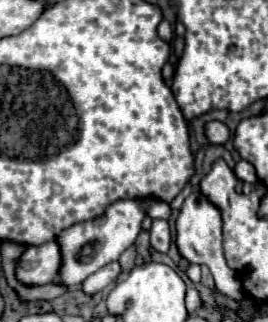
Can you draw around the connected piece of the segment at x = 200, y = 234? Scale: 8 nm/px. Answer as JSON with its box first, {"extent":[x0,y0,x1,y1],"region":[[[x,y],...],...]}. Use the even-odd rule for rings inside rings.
{"extent":[176,191,244,301],"region":[[[192,191],[190,197],[184,201],[180,213],[178,213],[178,219],[176,219],[176,247],[178,247],[178,253],[184,259],[188,259],[190,263],[210,267],[214,279],[218,281],[218,291],[220,293],[224,293],[226,297],[230,297],[234,301],[238,301],[244,295],[240,275],[236,271],[232,271],[226,265],[226,259],[224,259],[220,211],[200,191]]]}

